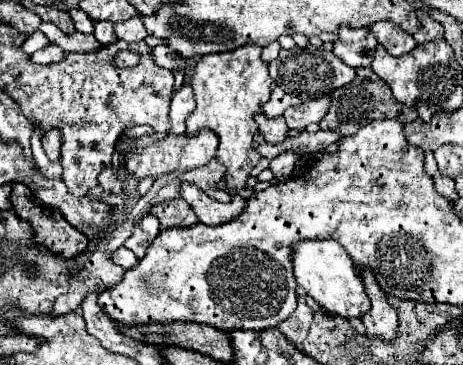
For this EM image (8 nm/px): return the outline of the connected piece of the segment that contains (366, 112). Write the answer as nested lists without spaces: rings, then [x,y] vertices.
[[[360,68],[360,70],[356,70],[356,78],[352,84],[332,92],[332,106],[330,106],[328,114],[320,120],[320,128],[338,132],[340,136],[354,136],[362,126],[366,126],[368,122],[374,122],[374,120],[390,118],[390,120],[398,120],[400,124],[408,124],[416,116],[418,116],[416,110],[412,110],[408,106],[400,106],[392,98],[392,92],[388,90],[386,82],[382,82],[382,78],[372,72],[372,68]]]

